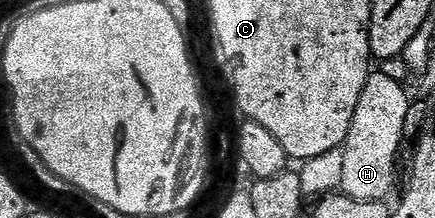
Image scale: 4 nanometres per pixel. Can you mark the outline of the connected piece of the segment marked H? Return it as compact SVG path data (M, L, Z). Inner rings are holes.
M381 71L371 72L366 80L342 148L344 170L341 190L345 196L358 202L383 202L391 193L396 177L398 151L404 143L404 123L412 100L404 88L403 82L393 80Z

